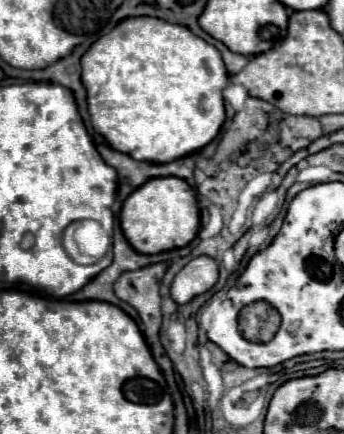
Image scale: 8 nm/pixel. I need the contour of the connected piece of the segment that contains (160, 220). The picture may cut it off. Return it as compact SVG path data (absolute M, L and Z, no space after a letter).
M157 177L137 187L121 207L121 229L137 253L163 253L189 245L199 231L199 205L195 189L179 177Z

